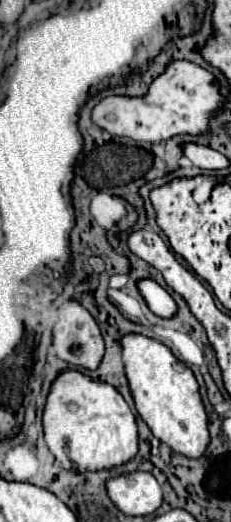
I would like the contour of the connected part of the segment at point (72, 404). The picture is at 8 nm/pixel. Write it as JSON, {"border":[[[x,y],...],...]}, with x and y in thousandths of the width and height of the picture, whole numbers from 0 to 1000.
{"border":[[[273,711],[238,726],[186,787],[186,818],[212,864],[290,902],[498,898],[576,879],[602,864],[593,807],[524,753],[342,711]]]}

